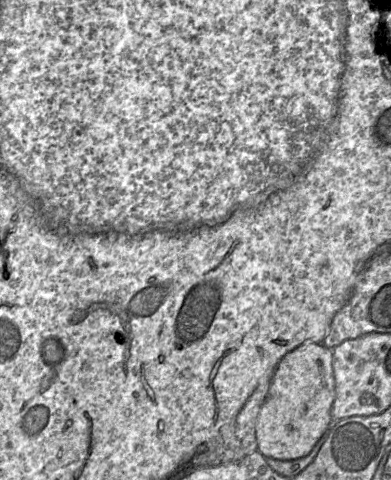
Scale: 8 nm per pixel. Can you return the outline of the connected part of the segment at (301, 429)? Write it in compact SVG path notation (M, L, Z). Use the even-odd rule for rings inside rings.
M303 343L287 353L278 363L267 397L255 426L257 451L265 458L294 460L308 455L331 422L331 408L336 398L332 350L320 343Z

